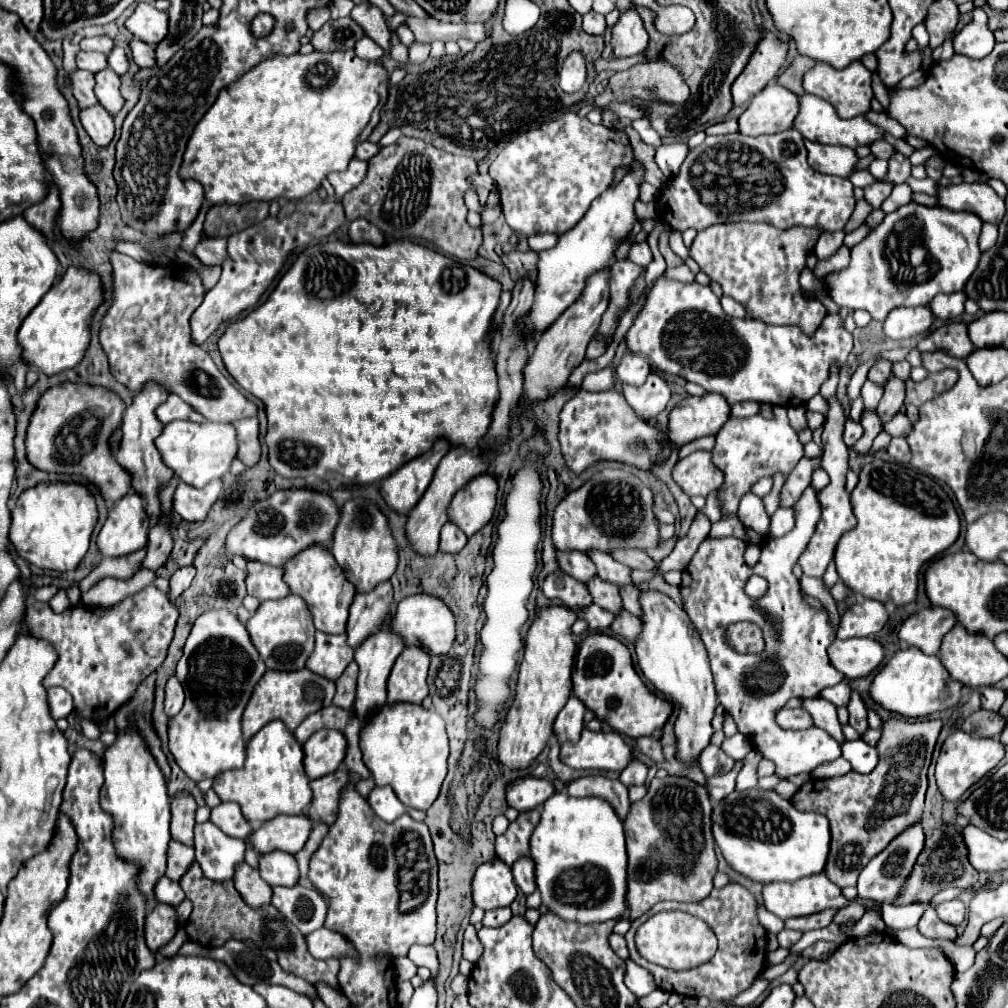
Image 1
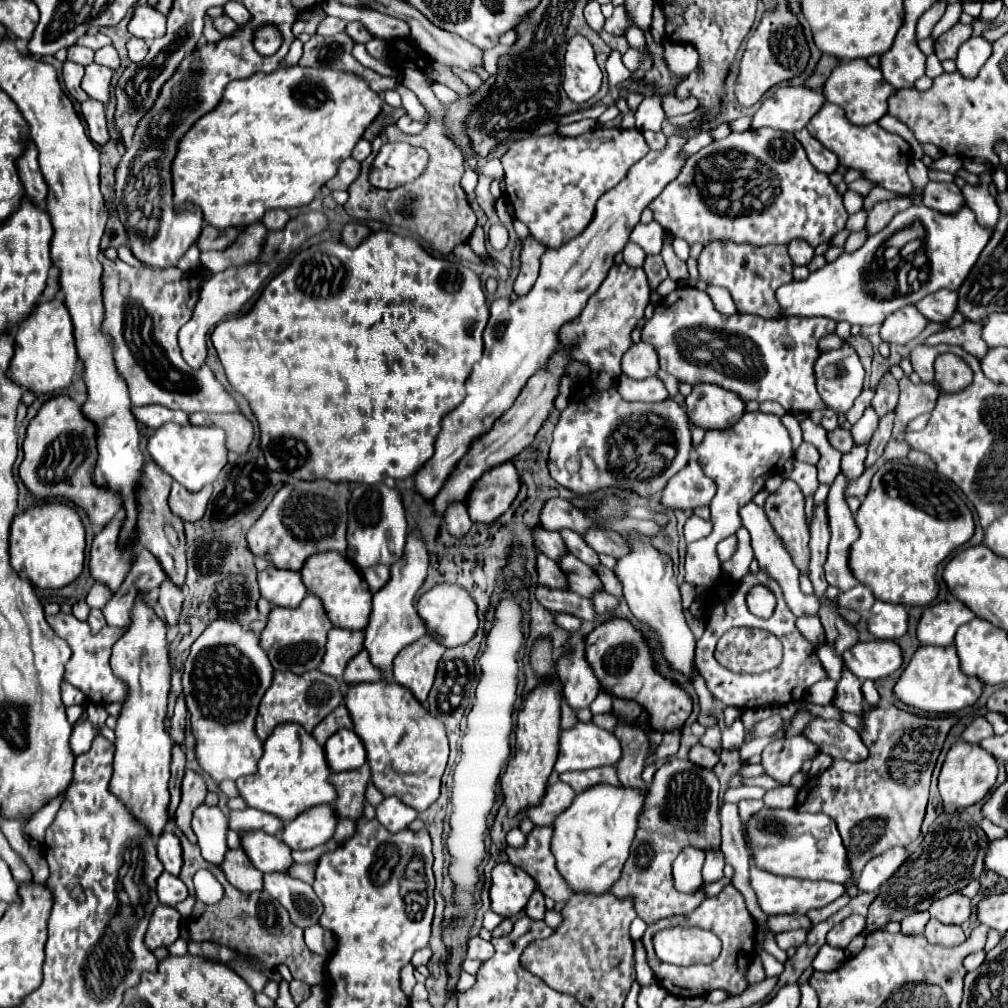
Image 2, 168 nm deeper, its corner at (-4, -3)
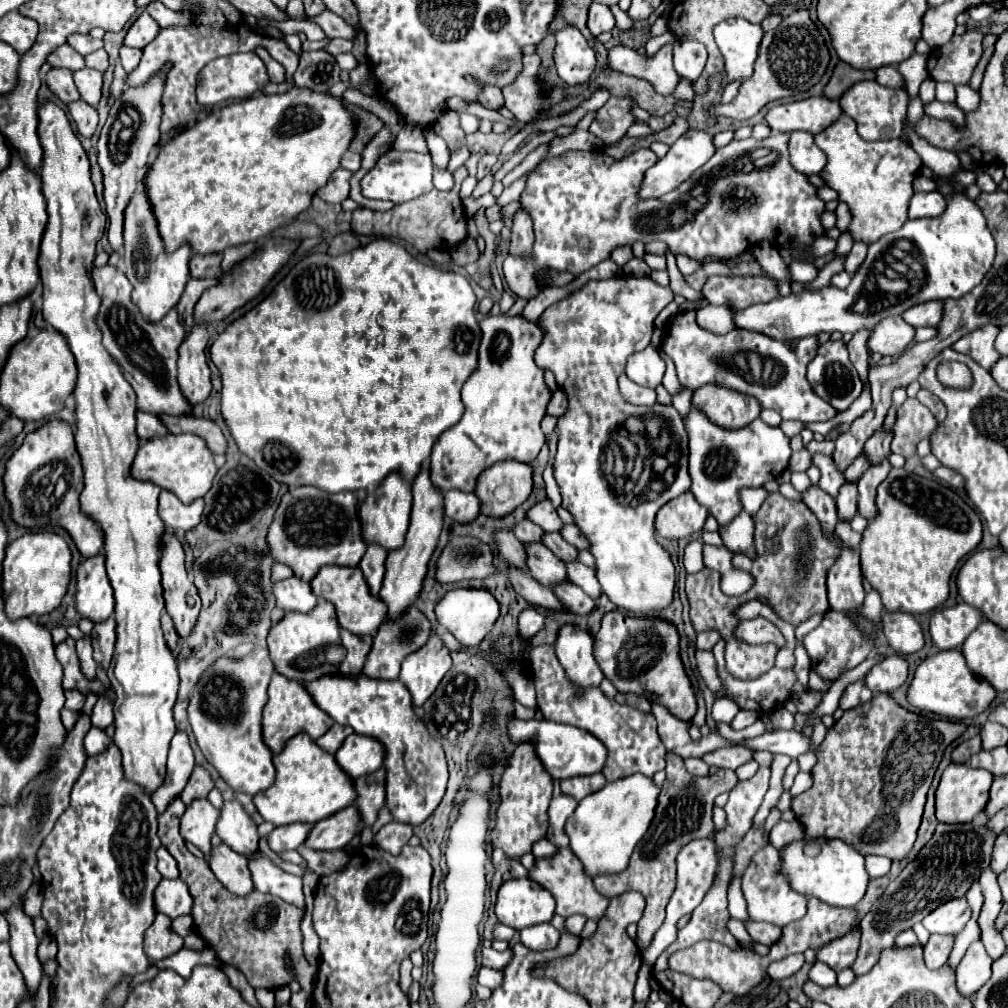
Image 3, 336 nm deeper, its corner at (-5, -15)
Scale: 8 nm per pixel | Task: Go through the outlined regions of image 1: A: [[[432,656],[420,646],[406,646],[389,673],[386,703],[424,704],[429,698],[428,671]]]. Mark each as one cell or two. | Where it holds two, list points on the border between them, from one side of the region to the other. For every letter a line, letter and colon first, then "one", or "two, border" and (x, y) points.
A: one

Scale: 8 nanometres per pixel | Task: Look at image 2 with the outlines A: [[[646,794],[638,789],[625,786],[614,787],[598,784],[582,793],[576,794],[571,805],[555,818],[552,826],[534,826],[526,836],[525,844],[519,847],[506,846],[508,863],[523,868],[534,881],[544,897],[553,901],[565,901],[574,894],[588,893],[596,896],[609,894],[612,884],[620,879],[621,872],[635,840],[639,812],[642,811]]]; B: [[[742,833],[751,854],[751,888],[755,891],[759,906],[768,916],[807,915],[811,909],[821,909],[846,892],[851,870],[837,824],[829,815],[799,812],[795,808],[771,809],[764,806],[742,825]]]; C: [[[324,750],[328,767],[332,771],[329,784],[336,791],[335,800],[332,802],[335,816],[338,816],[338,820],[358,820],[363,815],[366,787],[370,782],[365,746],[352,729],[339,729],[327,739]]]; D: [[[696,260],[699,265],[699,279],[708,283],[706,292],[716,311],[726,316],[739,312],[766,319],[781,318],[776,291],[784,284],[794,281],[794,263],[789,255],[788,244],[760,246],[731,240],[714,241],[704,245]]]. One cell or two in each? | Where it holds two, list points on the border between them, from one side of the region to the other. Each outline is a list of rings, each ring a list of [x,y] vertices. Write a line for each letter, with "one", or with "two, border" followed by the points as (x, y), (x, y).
A: two, border (552, 826), (549, 849), (555, 859), (556, 870), (573, 894)
B: two, border (752, 864), (760, 869), (781, 876), (793, 876), (803, 879), (823, 878), (846, 886)
C: two, border (365, 764), (351, 770), (332, 773)
D: two, border (709, 286), (721, 286), (730, 295), (738, 311)

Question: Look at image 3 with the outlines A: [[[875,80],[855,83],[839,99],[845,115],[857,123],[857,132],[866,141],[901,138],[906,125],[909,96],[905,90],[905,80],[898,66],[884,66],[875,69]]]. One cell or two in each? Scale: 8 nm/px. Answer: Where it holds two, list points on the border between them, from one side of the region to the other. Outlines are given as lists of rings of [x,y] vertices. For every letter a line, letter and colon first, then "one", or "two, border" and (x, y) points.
A: two, border (875, 79), (881, 86), (904, 89)

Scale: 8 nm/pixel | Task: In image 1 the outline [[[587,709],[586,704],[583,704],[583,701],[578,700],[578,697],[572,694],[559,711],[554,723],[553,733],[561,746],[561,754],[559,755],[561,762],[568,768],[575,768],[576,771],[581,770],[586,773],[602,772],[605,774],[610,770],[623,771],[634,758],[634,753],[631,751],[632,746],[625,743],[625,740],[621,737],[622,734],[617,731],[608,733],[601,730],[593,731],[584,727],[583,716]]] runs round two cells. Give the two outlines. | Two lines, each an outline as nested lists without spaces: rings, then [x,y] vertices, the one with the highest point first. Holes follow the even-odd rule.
[[[574,694],[566,700],[566,704],[559,711],[553,728],[553,733],[559,743],[579,740],[584,727],[583,716],[587,709],[586,704],[578,700]]]
[[[583,727],[578,741],[560,743],[561,762],[583,772],[621,772],[634,758],[632,746],[617,731],[603,732]]]

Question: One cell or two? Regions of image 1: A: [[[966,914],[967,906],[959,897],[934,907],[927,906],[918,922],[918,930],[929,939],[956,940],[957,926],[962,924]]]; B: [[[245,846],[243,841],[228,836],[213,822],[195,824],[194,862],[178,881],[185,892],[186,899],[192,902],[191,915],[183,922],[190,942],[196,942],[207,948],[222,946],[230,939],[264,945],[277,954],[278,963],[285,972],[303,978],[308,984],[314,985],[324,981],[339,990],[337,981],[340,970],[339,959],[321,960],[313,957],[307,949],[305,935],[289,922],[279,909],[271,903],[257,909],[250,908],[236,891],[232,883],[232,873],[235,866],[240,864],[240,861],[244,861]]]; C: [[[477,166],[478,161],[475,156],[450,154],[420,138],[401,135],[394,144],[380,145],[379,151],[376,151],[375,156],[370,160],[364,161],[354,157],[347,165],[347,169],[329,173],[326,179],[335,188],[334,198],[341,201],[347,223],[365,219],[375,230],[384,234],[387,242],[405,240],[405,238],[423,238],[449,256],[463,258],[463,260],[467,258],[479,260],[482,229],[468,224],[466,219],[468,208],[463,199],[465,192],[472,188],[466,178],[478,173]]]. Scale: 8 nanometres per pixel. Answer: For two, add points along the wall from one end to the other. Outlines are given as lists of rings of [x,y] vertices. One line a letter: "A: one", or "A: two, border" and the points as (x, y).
A: two, border (934, 907), (935, 914), (940, 919), (956, 927)
B: two, border (194, 861), (199, 865), (202, 873), (210, 879), (231, 880)
C: two, border (366, 161), (367, 169), (363, 178), (357, 185), (338, 199)

